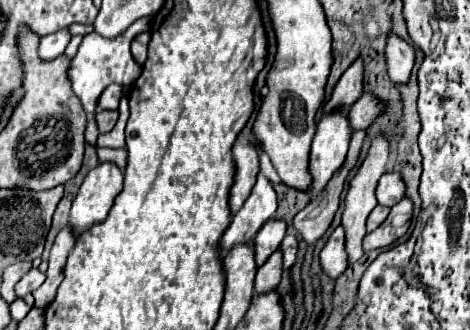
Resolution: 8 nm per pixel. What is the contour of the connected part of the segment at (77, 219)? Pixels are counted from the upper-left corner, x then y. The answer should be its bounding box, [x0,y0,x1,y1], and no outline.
[69,163,123,237]

